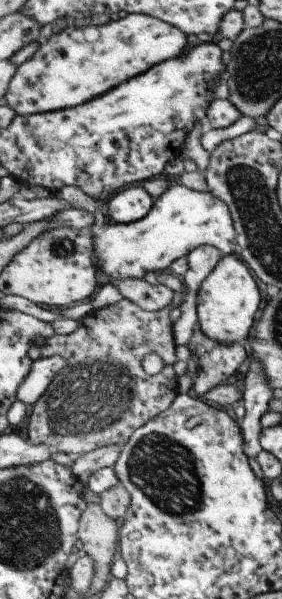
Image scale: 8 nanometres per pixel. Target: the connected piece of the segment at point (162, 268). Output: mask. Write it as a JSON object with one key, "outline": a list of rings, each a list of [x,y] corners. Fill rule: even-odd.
{"outline":[[[174,183],[159,199],[154,208],[142,220],[130,224],[107,223],[103,213],[94,213],[94,257],[96,267],[107,277],[107,283],[117,280],[143,280],[153,271],[165,273],[171,264],[186,258],[202,245],[218,247],[224,255],[235,253],[237,236],[227,202],[210,191],[199,193]]]}

